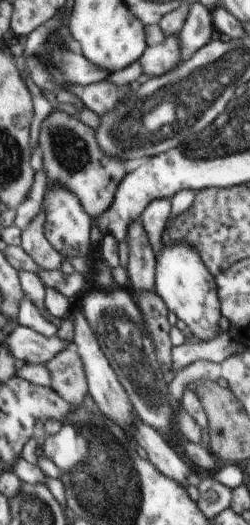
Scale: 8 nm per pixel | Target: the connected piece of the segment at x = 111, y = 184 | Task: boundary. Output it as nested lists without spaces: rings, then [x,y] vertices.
[[[52,111],[43,119],[41,131],[39,133],[39,147],[43,155],[43,169],[47,173],[47,186],[51,187],[53,183],[59,181],[59,185],[67,187],[79,199],[85,212],[91,217],[91,243],[99,245],[103,240],[103,234],[97,227],[97,217],[102,217],[113,206],[113,198],[117,195],[119,185],[123,182],[123,177],[127,175],[125,171],[125,162],[117,157],[109,157],[101,150],[95,137],[95,130],[82,123],[79,118],[68,115],[63,111]]]

